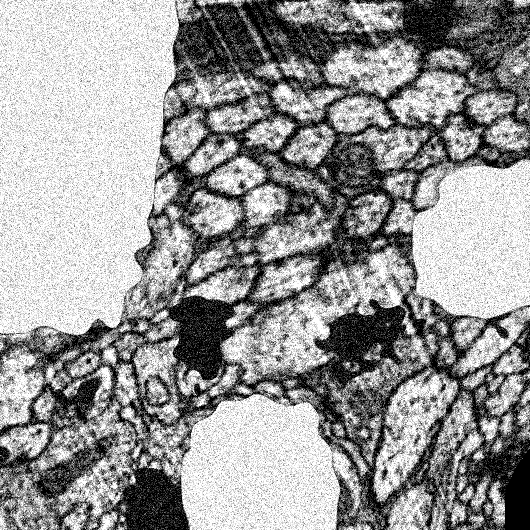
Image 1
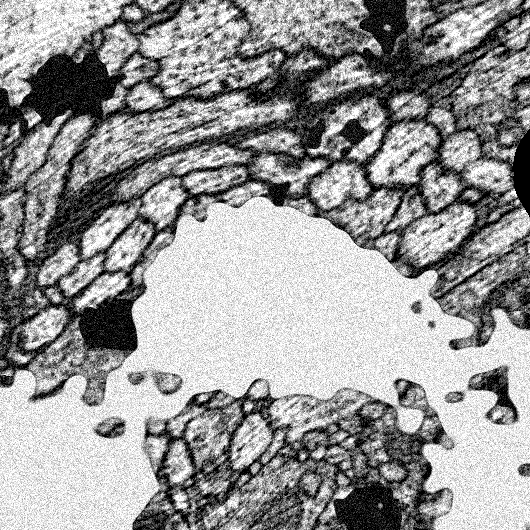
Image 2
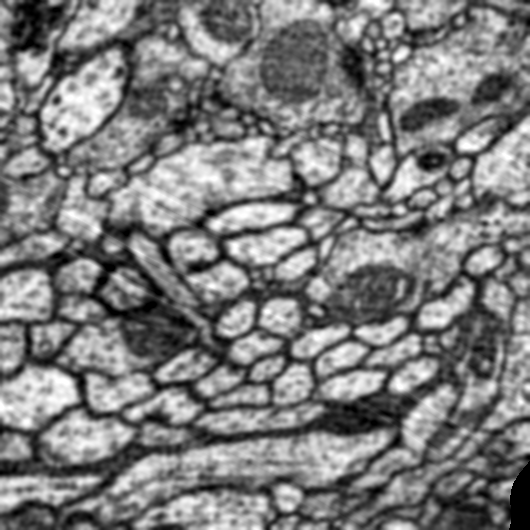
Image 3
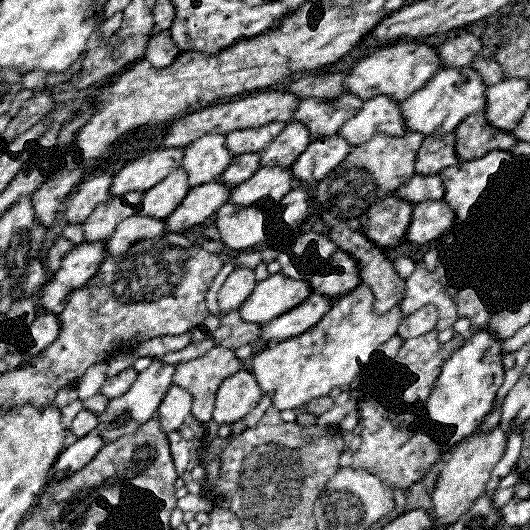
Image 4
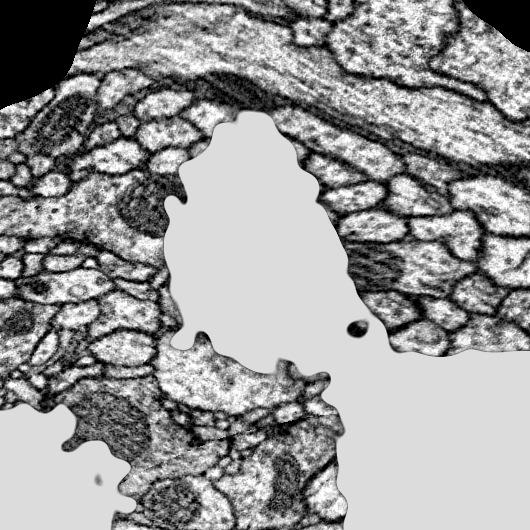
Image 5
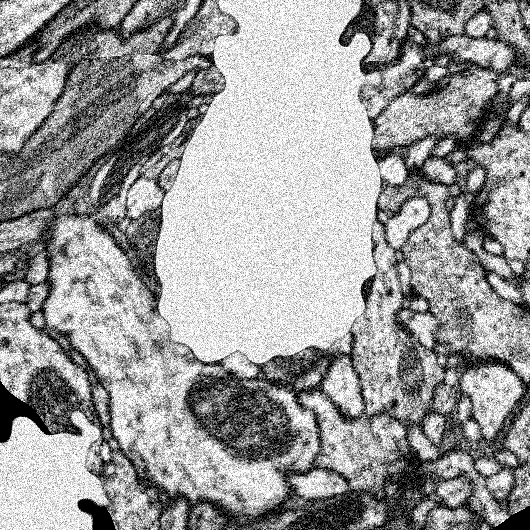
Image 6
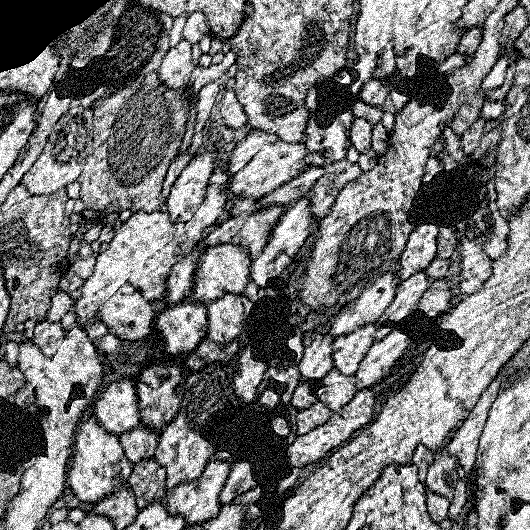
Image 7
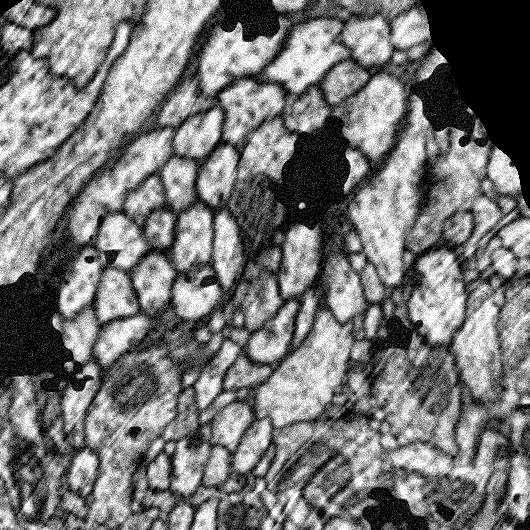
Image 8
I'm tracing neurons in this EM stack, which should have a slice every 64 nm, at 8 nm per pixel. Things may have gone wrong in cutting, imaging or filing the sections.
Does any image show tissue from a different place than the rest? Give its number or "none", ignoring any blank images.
6

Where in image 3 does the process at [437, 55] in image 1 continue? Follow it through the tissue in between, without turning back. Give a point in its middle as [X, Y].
[8, 445]

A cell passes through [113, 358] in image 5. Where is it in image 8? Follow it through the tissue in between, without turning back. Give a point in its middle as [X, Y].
[256, 441]

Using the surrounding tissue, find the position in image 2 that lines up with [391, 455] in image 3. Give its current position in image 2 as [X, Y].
[52, 183]

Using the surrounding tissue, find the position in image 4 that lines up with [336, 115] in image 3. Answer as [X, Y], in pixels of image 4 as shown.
[226, 444]

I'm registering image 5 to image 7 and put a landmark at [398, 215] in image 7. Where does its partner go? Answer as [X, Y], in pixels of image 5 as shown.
[116, 197]

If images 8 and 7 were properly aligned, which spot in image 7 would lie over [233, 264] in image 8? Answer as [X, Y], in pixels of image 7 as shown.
[246, 362]

